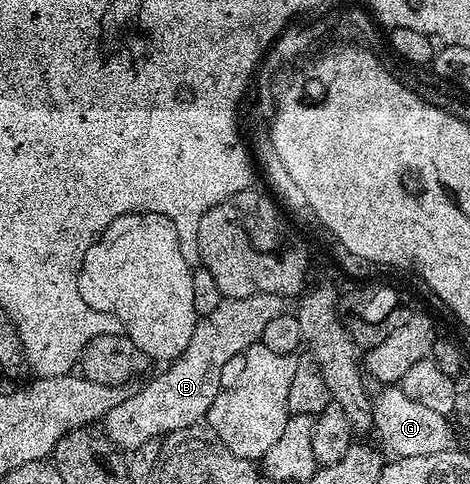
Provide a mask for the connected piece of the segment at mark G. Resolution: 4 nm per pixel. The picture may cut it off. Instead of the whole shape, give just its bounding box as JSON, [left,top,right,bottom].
[372,385,454,457]

